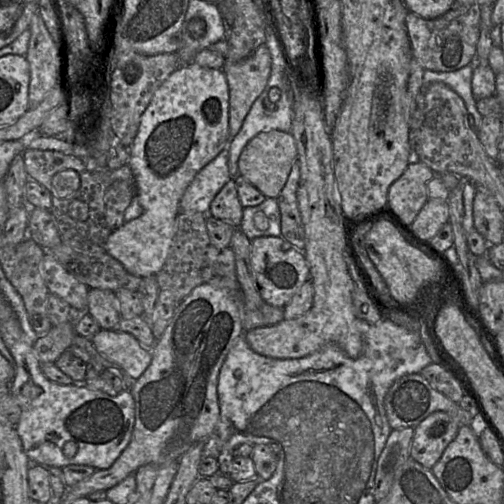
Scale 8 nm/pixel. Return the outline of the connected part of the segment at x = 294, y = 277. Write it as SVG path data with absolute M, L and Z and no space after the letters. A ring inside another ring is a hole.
M262 236L251 240L250 262L256 288L261 298L275 307L284 307L310 278L310 269L304 252L282 236Z

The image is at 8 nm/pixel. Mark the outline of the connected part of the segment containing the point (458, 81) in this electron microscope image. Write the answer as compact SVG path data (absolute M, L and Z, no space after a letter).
M480 56L473 58L473 60L465 67L450 71L433 71L430 69L423 70L423 83L429 84L433 82L440 82L452 89L461 99L463 99L465 106L469 112L470 120L474 121L474 127L477 128L483 116L481 116L476 109L476 98L471 87L471 79L473 70L476 64L480 61Z

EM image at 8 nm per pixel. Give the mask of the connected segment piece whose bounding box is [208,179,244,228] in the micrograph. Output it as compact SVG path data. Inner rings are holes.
M231 179L213 199L208 215L222 219L237 228L243 217L243 209L235 182Z

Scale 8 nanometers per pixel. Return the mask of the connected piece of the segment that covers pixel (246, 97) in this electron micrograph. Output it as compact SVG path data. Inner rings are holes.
M259 46L248 57L223 68L229 87L229 136L224 150L240 131L254 101L266 88L271 57L266 46Z

